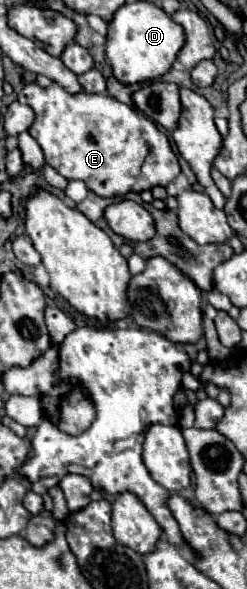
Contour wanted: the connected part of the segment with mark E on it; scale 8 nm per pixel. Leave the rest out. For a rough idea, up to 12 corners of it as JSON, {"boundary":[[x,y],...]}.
{"boundary":[[18,94],[46,164],[96,196],[180,174],[166,134],[108,94]]}

